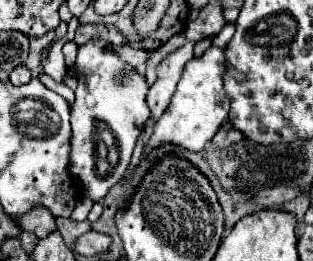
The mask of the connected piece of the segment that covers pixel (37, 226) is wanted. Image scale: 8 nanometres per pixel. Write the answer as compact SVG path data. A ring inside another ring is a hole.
M37 204L29 212L25 212L19 218L19 224L23 226L23 230L33 232L37 238L45 238L49 232L55 230L55 218L53 218L53 214L45 206L41 206L41 204Z

